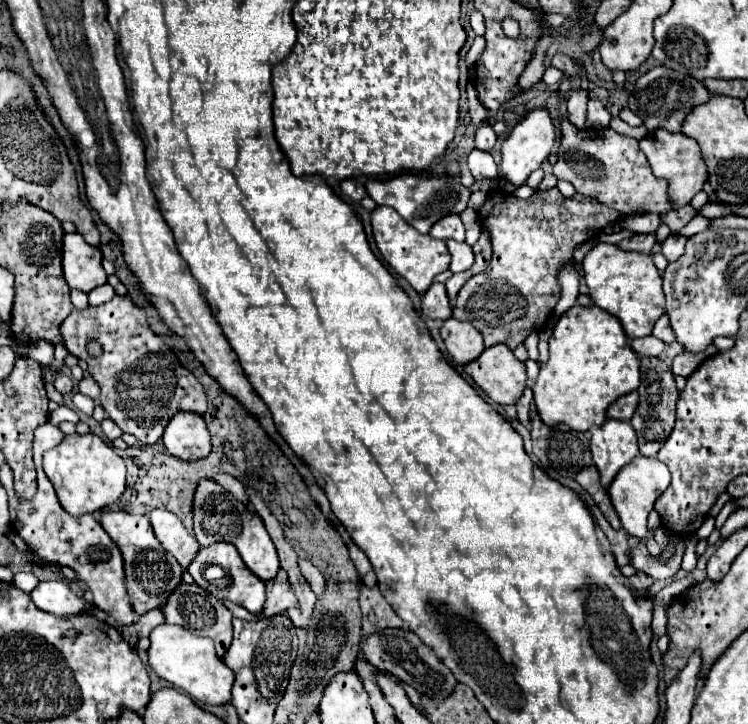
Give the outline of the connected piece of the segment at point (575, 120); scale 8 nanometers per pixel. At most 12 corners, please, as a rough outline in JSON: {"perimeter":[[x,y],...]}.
{"perimeter":[[583,90],[571,94],[567,120],[573,126],[589,128],[587,100]]}

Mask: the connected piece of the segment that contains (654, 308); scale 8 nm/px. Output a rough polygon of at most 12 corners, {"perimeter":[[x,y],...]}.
{"perimeter":[[599,242],[581,264],[591,300],[629,338],[665,312],[651,254]]}

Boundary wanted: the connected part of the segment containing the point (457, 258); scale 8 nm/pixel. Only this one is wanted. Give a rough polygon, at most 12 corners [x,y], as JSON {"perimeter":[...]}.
{"perimeter":[[447,240],[451,272],[463,272],[473,264],[467,242]]}

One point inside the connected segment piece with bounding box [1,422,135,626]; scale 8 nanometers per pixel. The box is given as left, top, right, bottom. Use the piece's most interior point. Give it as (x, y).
(81, 543)

